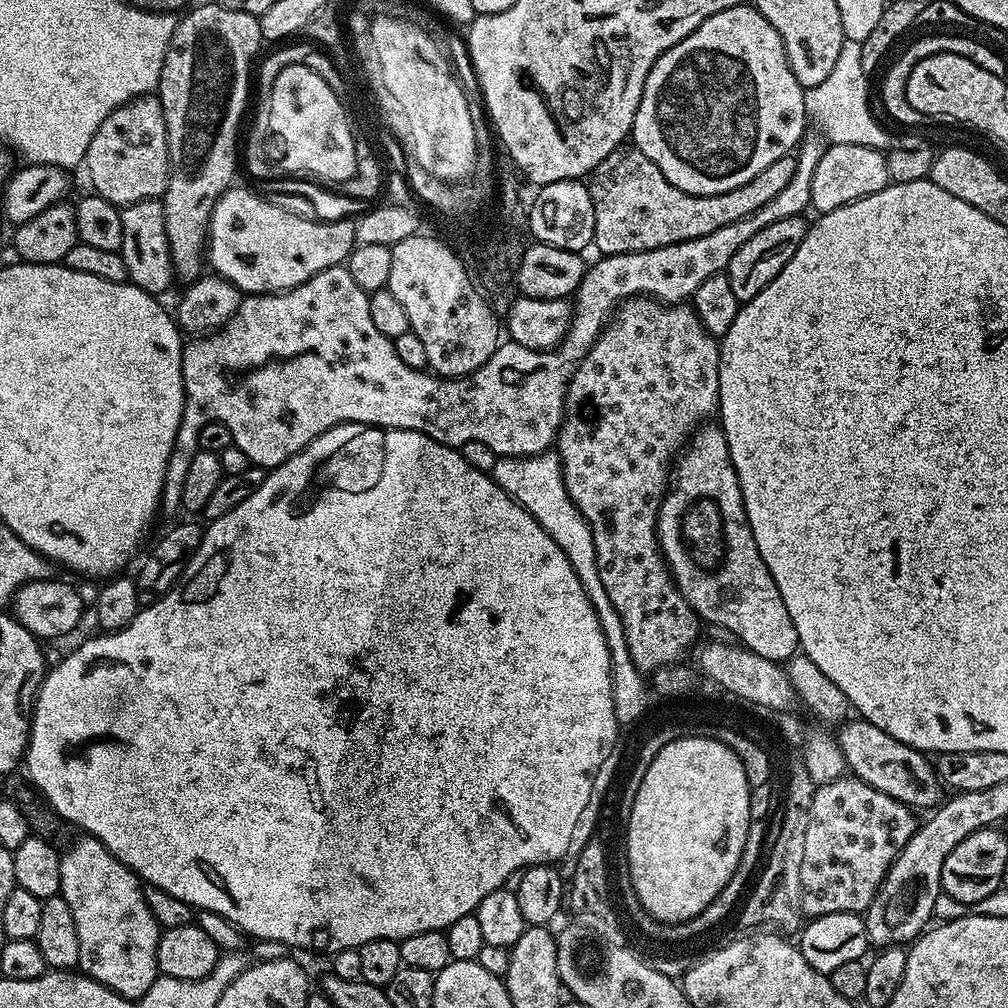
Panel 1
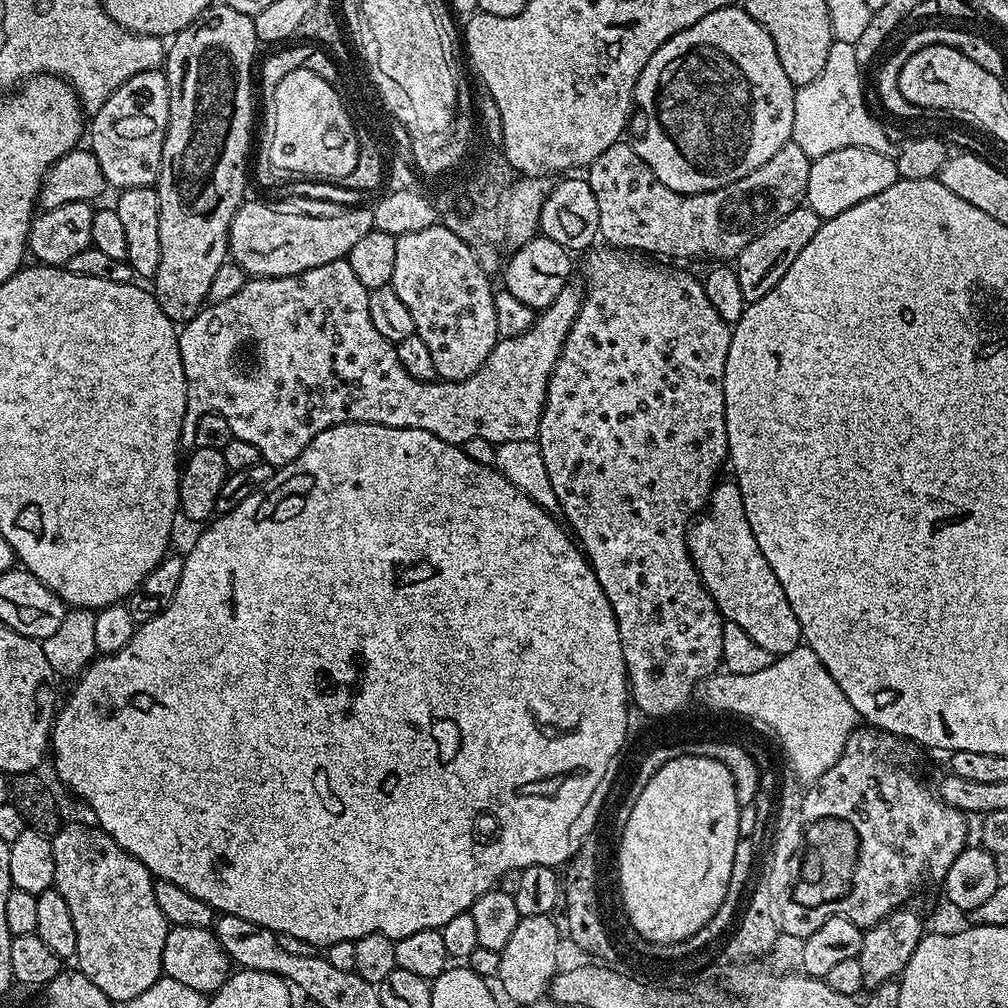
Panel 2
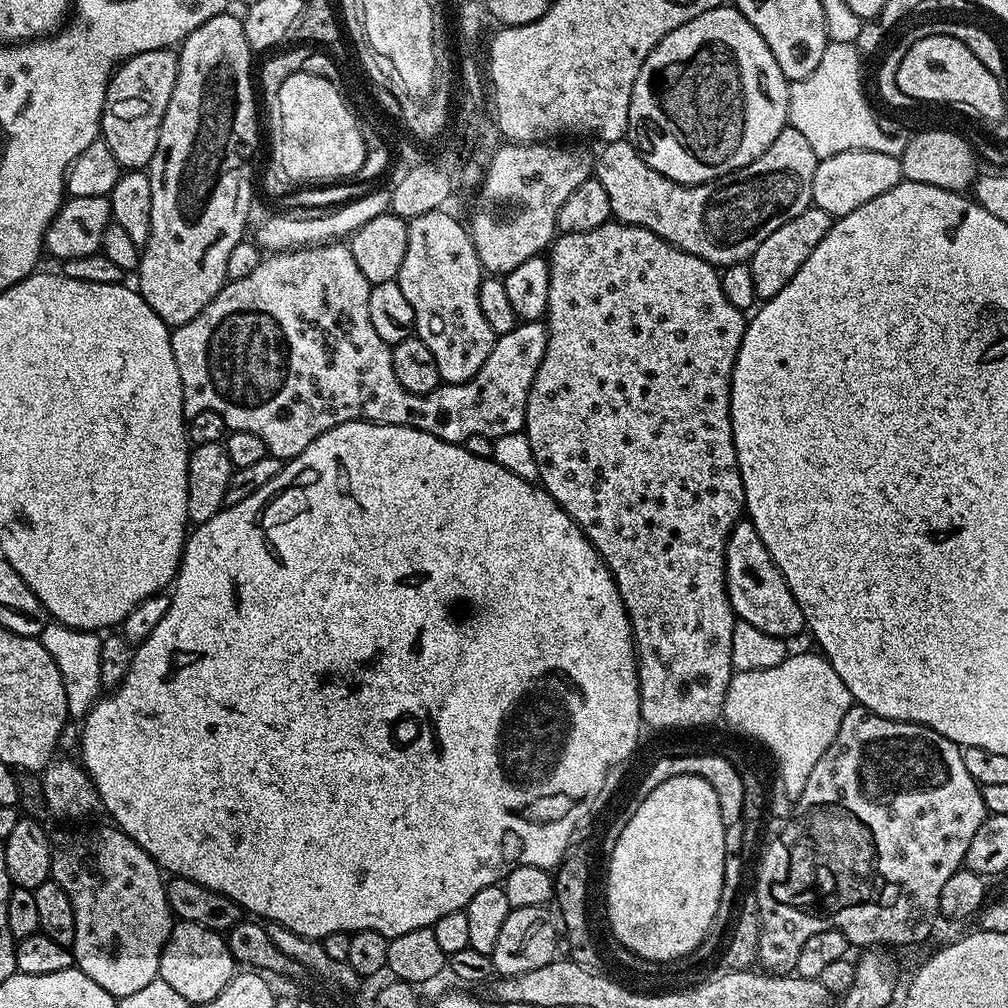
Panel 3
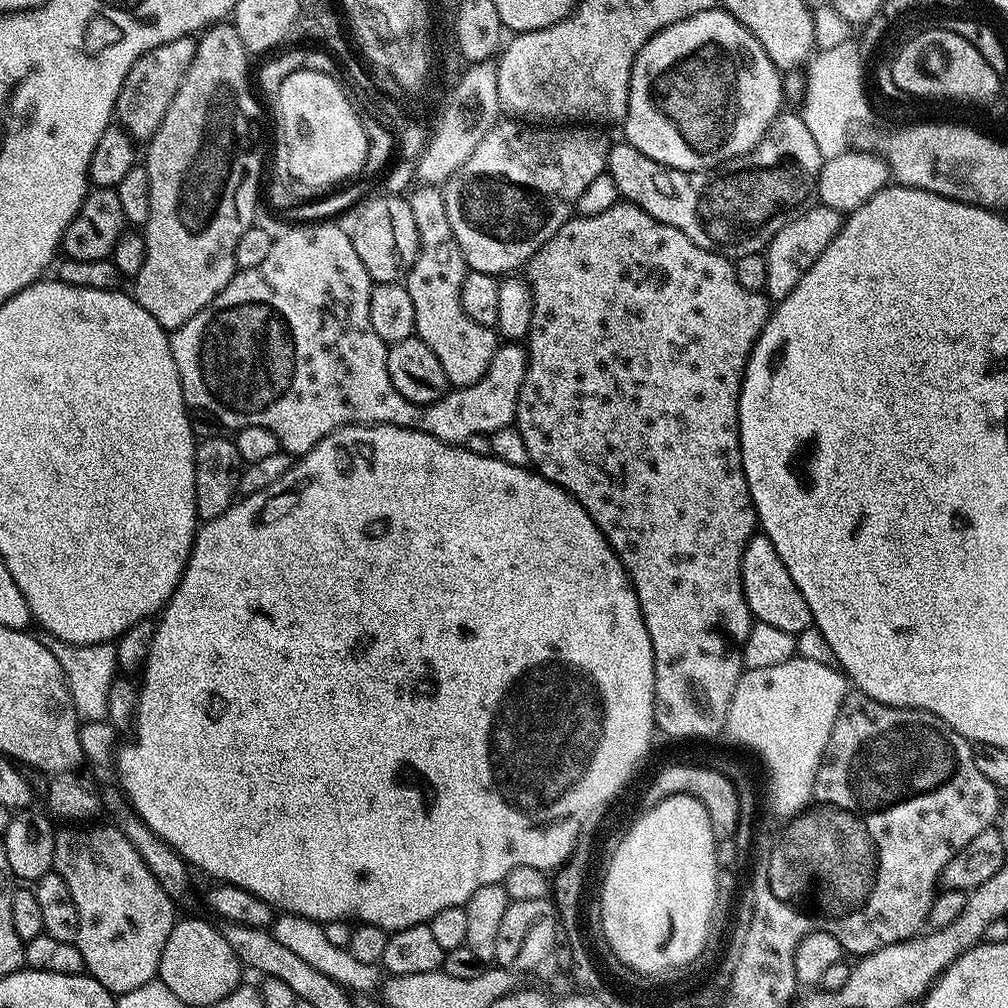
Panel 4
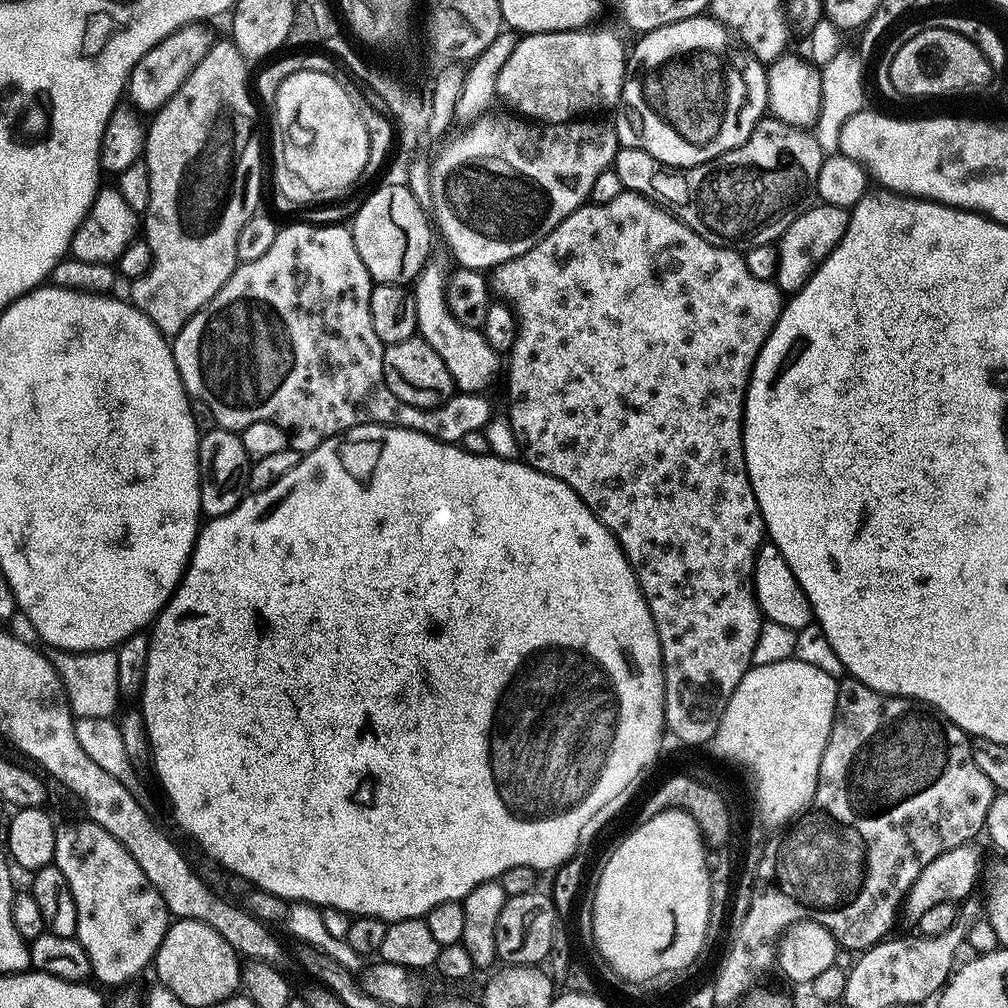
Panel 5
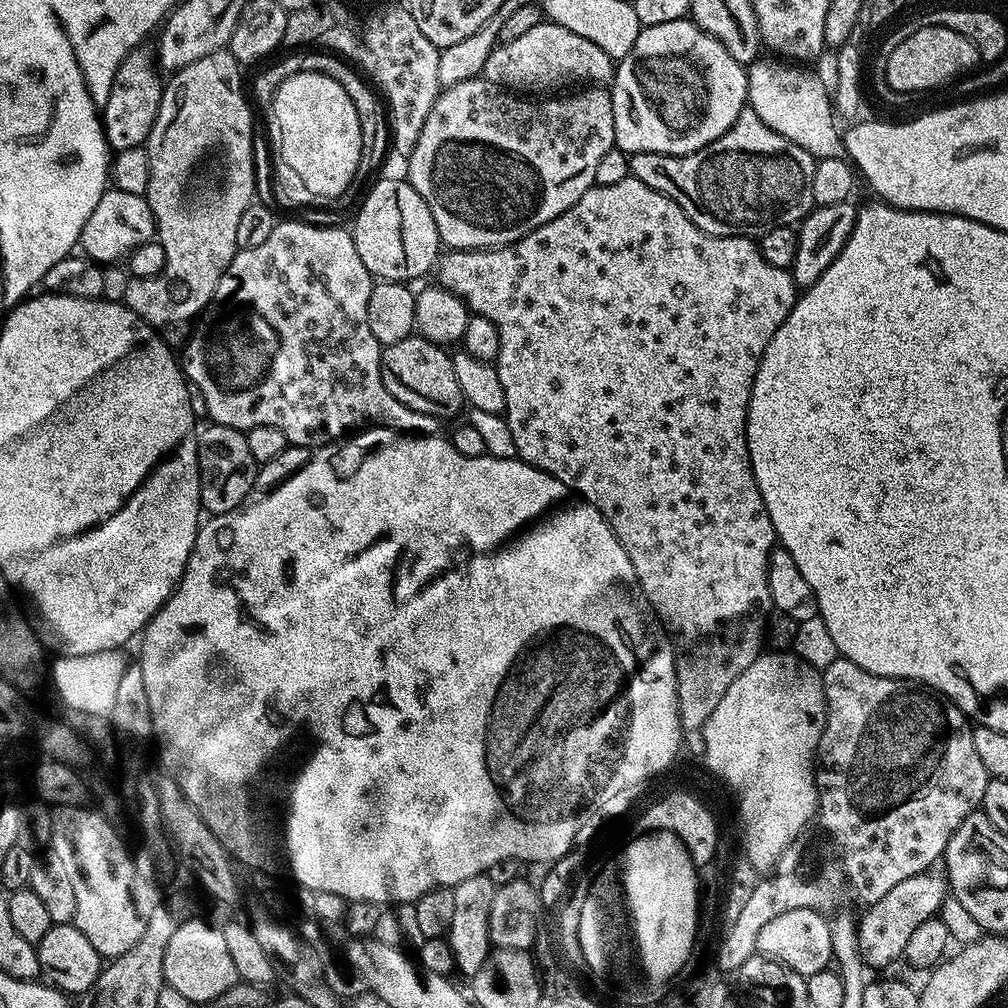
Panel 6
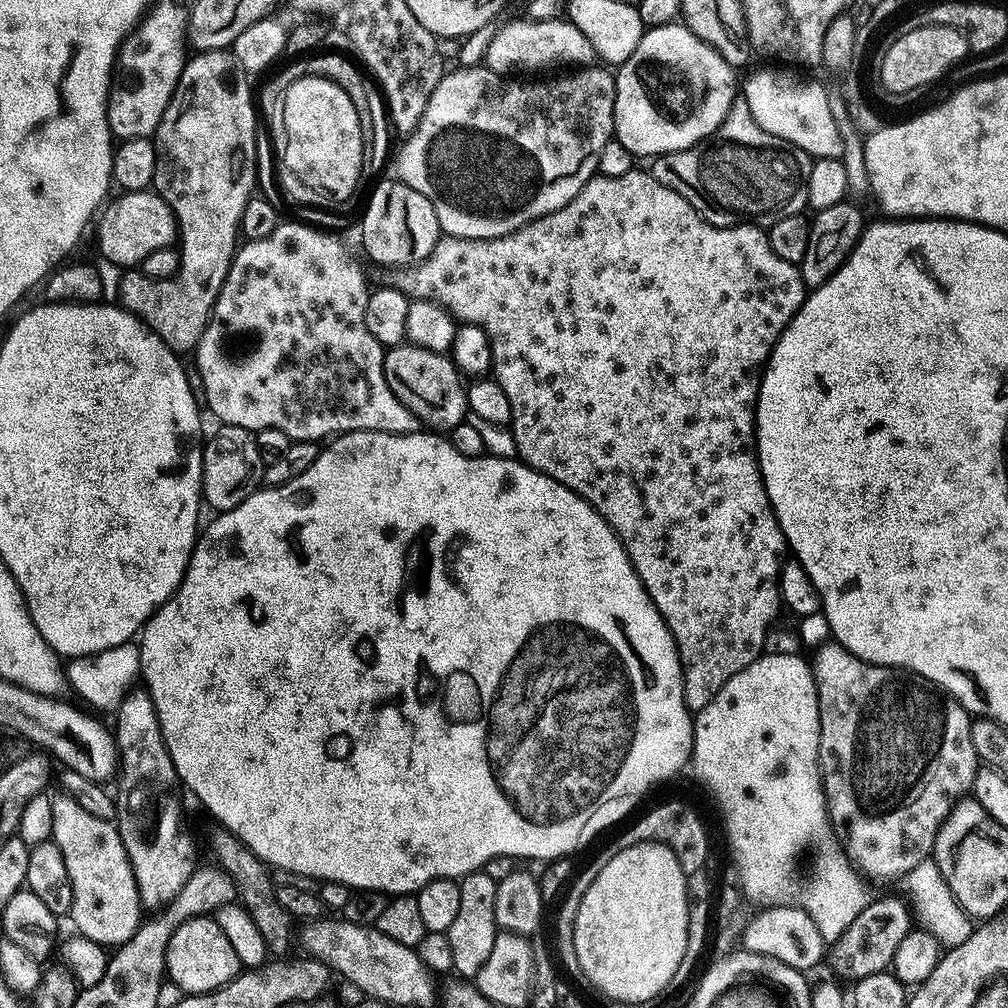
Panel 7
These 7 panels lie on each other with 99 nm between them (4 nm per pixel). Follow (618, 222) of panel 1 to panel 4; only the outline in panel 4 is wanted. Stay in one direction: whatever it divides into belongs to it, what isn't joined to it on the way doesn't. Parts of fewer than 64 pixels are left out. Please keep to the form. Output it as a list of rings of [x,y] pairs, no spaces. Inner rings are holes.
[[[613,143],[609,147],[606,172],[607,175],[614,178],[614,186],[618,186],[621,197],[627,203],[646,210],[646,214],[650,214],[650,218],[654,218],[658,222],[666,222],[666,226],[674,226],[674,216],[676,216],[676,228],[682,230],[682,234],[686,234],[686,238],[690,238],[690,242],[702,246],[702,250],[710,250],[719,256],[735,258],[763,252],[774,238],[774,234],[778,234],[778,230],[782,230],[782,226],[786,226],[790,222],[794,222],[794,218],[806,214],[806,210],[813,208],[818,200],[819,178],[812,178],[810,172],[798,162],[798,158],[794,158],[792,154],[786,154],[784,158],[778,158],[778,162],[774,166],[766,168],[766,166],[750,164],[746,174],[718,182],[716,194],[724,196],[724,198],[716,208],[716,216],[712,216],[712,182],[708,182],[708,178],[704,178],[704,176],[698,178],[700,186],[696,188],[696,198],[692,198],[694,186],[692,186],[692,190],[686,188],[686,214],[688,214],[686,220],[696,220],[696,224],[692,222],[692,224],[679,224],[678,226],[678,194],[684,192],[682,170],[668,168],[664,164],[654,162],[654,158],[646,158],[646,154],[642,154],[642,150],[638,150],[633,144],[619,143]],[[724,186],[728,186],[728,188],[724,188]],[[706,190],[710,190],[710,194],[706,194]],[[674,192],[676,192],[676,202],[674,202]],[[704,198],[708,200],[708,206],[706,206]],[[696,208],[698,208],[698,212],[706,212],[704,208],[708,208],[708,214],[702,214],[704,218],[710,216],[710,220],[702,220],[704,230],[710,234],[712,240],[720,240],[720,242],[712,242],[712,240],[698,242],[696,236],[698,236],[698,216],[700,214],[694,214]],[[690,210],[692,210],[692,214],[690,214]],[[754,228],[762,230],[766,236],[752,236],[754,232],[750,232],[750,230],[754,230]]]

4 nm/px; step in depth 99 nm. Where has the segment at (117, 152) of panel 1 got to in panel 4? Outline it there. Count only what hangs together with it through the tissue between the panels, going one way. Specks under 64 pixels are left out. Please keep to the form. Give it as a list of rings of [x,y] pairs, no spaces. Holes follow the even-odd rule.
[[[183,36],[142,54],[138,62],[130,66],[126,82],[122,82],[116,99],[114,116],[119,127],[123,128],[133,141],[151,140],[162,118],[166,118],[166,110],[170,110],[170,102],[174,102],[174,94],[178,94],[178,86],[182,86],[182,78],[186,78],[186,70],[190,70],[190,62],[194,60],[195,53],[196,40],[192,36]]]

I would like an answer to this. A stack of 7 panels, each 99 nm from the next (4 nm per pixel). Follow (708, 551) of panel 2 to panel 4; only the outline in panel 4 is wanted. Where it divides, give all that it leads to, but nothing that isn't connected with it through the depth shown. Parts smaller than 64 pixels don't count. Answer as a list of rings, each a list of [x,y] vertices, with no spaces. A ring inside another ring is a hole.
[[[754,534],[748,539],[742,554],[740,577],[748,608],[757,621],[793,634],[801,634],[800,632],[810,628],[812,624],[810,606],[806,606],[806,598],[802,598],[798,586],[794,586],[790,570],[786,570],[782,558],[778,558],[778,550],[774,550],[774,542],[770,542],[768,536]]]

